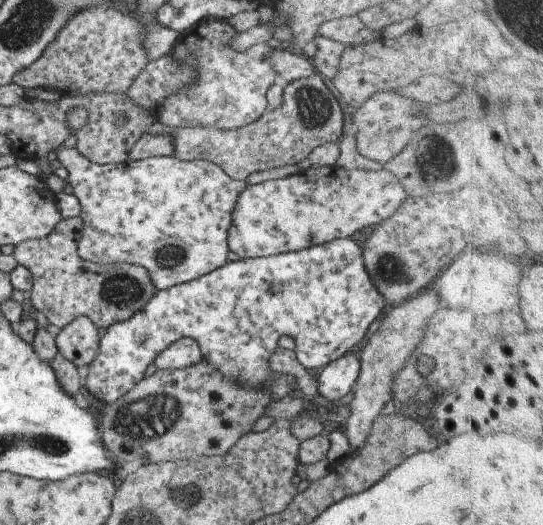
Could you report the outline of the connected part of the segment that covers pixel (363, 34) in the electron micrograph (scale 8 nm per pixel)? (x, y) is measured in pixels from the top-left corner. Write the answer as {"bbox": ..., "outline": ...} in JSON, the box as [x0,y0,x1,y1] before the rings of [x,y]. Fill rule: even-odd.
{"bbox":[316,16,373,47],"outline":[[[356,16],[324,20],[317,28],[316,35],[339,42],[345,47],[373,40],[367,26]]]}

